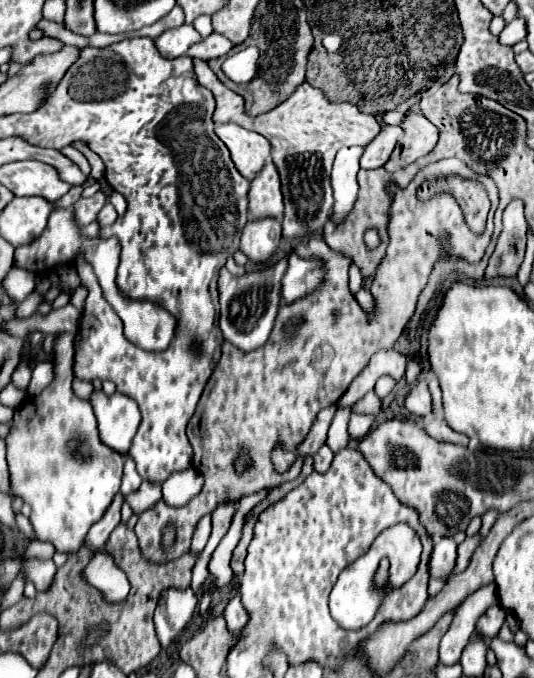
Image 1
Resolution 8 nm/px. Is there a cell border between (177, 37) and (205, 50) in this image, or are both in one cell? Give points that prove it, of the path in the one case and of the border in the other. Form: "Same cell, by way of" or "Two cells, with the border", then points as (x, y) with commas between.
Two cells, with the border (187, 55), (187, 51), (191, 49), (193, 45), (196, 45), (197, 43), (201, 42), (201, 38)

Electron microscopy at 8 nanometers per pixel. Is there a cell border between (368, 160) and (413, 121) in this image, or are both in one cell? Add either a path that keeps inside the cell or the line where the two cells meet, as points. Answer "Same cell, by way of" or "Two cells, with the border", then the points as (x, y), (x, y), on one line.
Two cells, with the border (396, 150), (396, 144), (398, 143), (399, 139), (403, 136), (403, 130), (399, 126)

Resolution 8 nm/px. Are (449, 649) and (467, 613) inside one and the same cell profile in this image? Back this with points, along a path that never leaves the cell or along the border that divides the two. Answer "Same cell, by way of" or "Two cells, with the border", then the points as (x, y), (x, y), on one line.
Same cell, by way of (462, 631)

